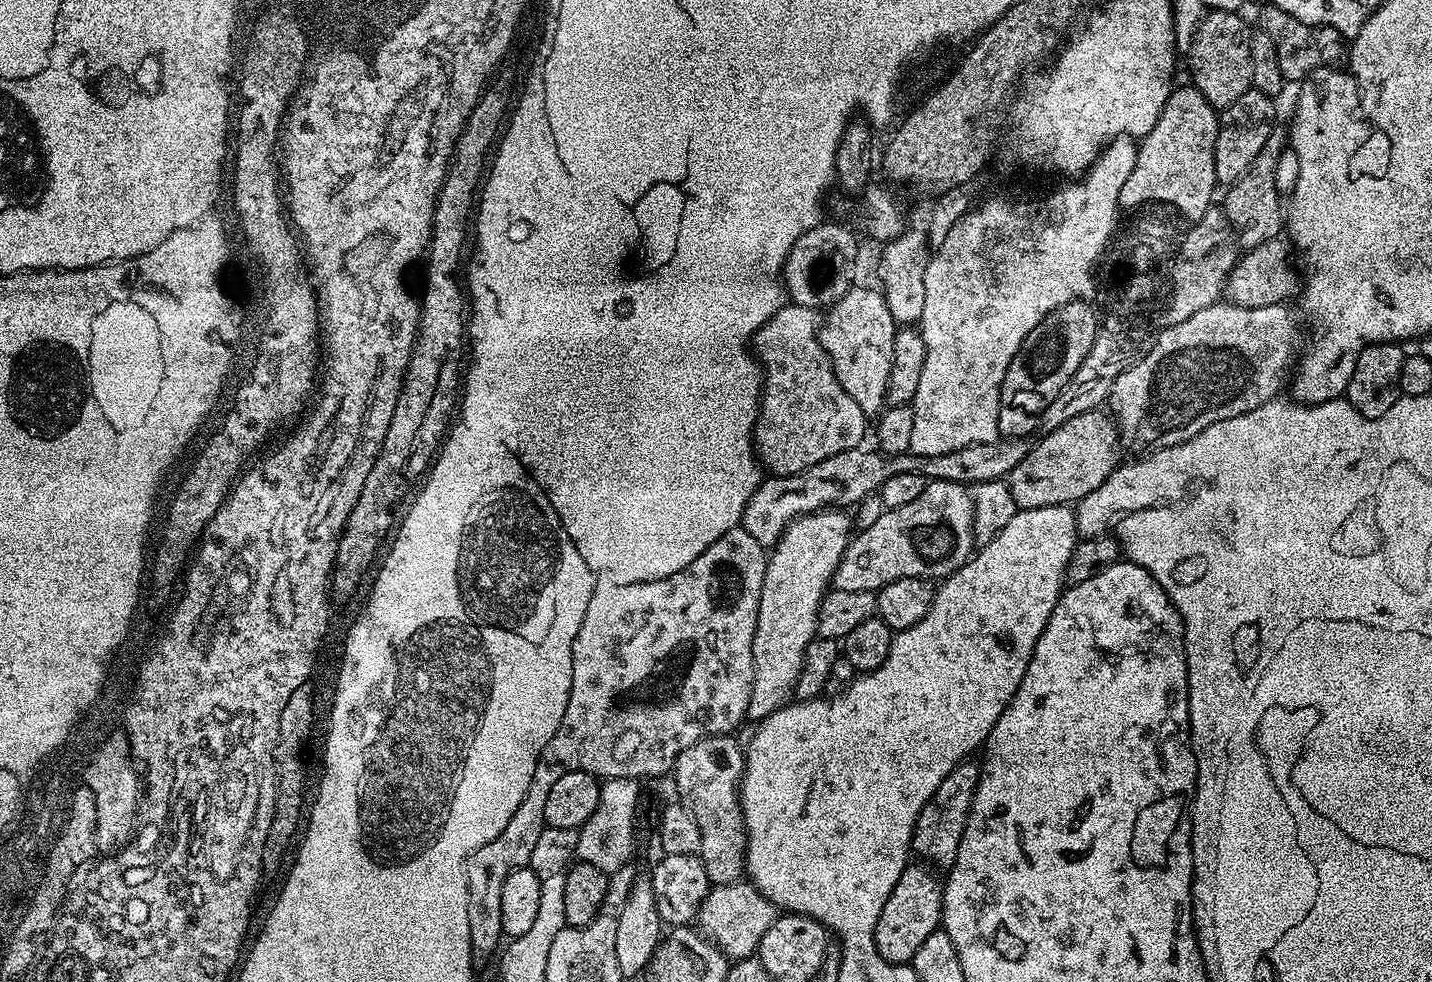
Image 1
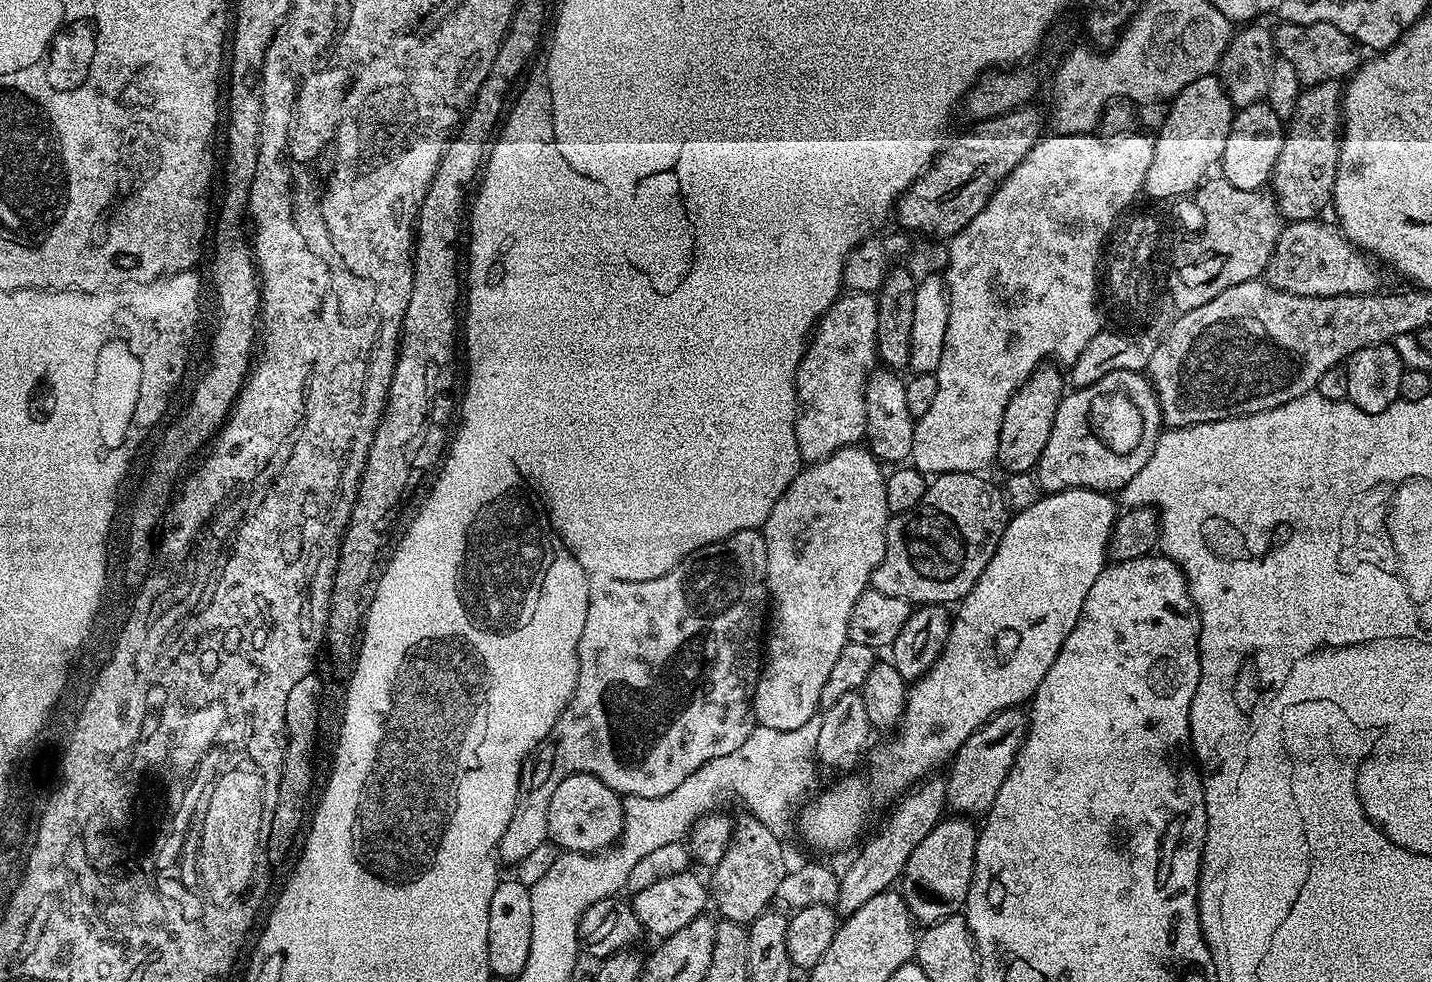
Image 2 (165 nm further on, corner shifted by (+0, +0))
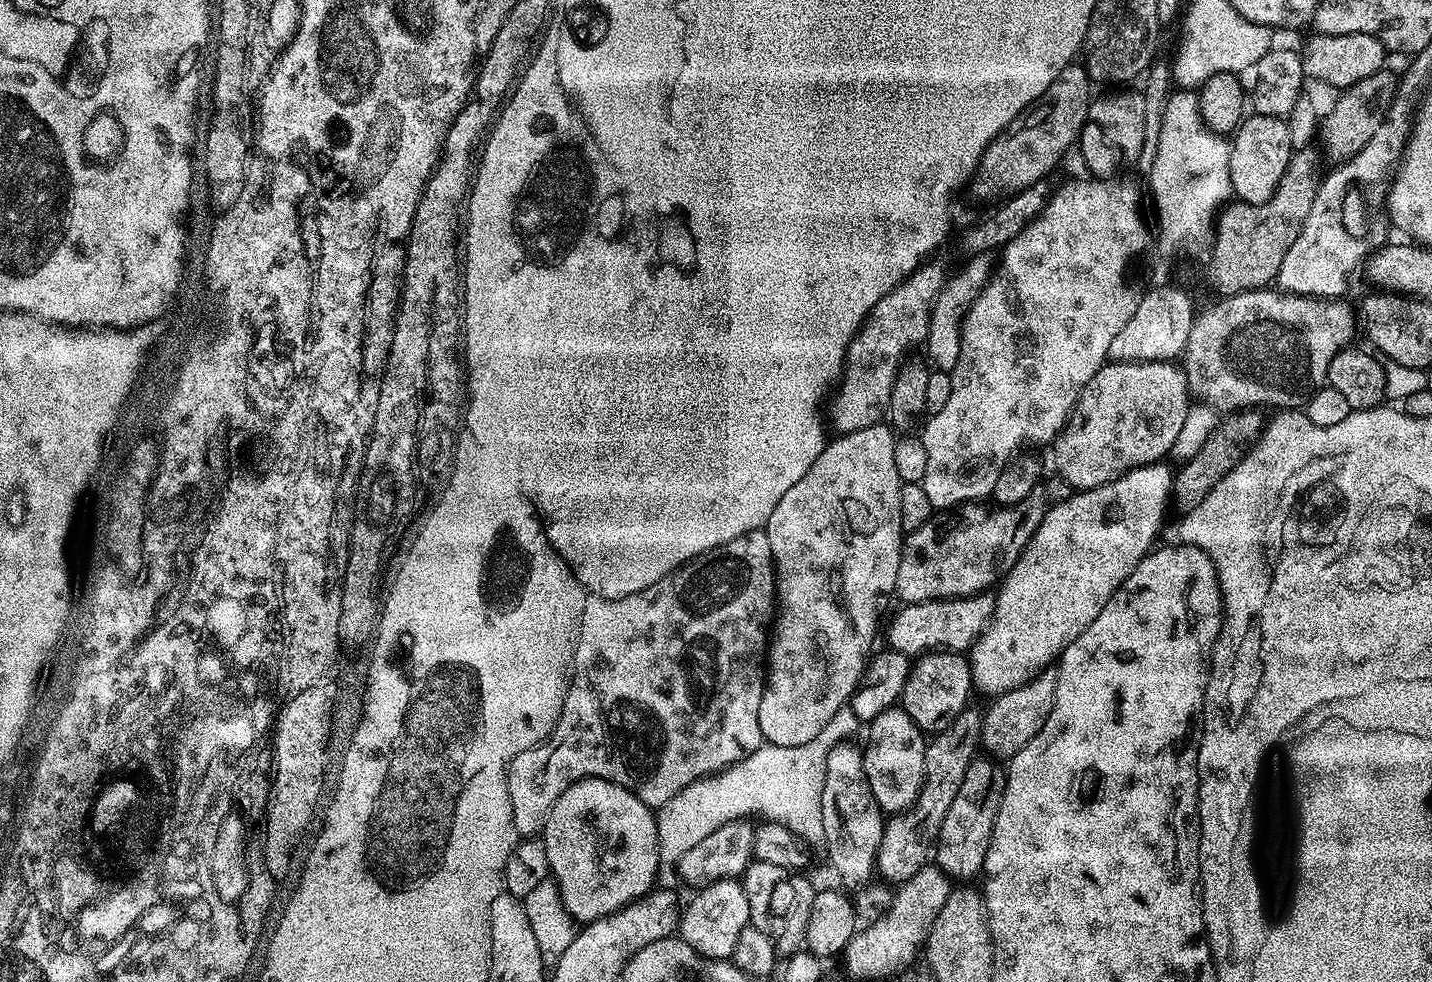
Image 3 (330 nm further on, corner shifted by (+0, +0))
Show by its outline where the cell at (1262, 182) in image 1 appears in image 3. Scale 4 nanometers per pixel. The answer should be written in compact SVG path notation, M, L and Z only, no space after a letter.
M1385 66L1379 72L1370 74L1370 78L1362 78L1362 82L1343 89L1337 95L1340 97L1333 102L1332 109L1323 113L1318 125L1318 140L1324 143L1322 152L1327 159L1329 156L1332 162L1349 160L1358 154L1358 150L1362 150L1362 146L1366 146L1366 142L1370 142L1370 138L1374 138L1378 126L1382 126L1384 116L1392 105L1392 97L1396 95L1398 76L1390 68Z

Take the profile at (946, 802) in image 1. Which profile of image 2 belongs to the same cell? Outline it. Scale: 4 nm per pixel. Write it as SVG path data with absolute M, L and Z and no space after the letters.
M1019 707L1008 708L997 716L991 716L981 728L974 730L974 734L970 734L970 738L966 738L966 742L952 757L944 784L946 804L949 809L953 808L956 811L953 813L963 814L968 818L980 818L987 813L994 798L998 798L998 790L1002 790L1002 782L1006 782L1006 774L1012 763L1016 761L1016 755L1020 753L1020 747L1024 745L1024 737L1028 734L1029 717L1025 713L1023 716L1020 711Z

